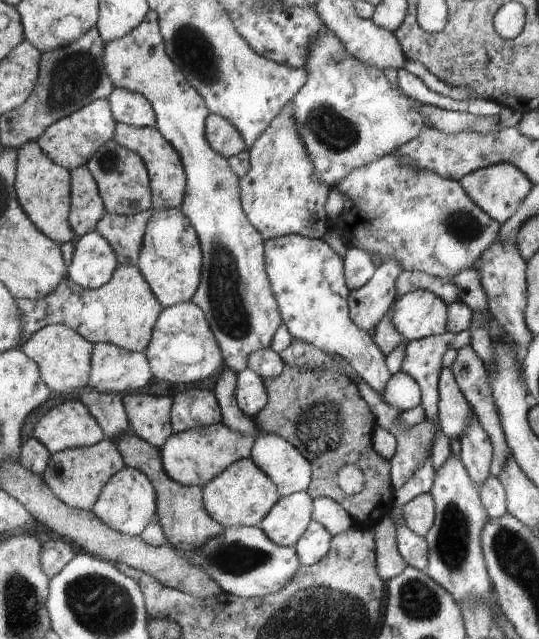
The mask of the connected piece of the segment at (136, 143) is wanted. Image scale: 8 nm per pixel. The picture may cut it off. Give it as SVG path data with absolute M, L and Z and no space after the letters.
M118 123L115 137L118 144L139 154L151 174L151 187L153 192L153 210L180 209L187 189L187 170L179 151L164 138L160 130L152 127L135 127L126 123Z

